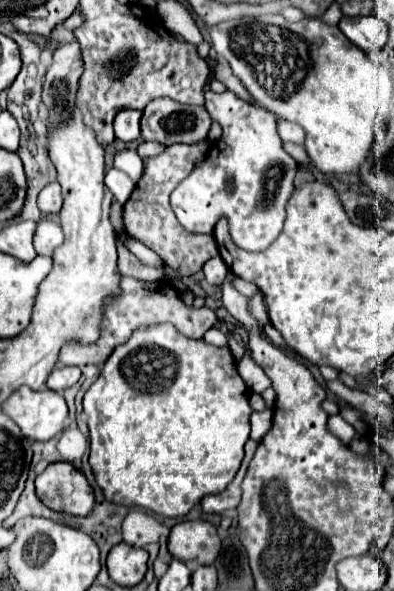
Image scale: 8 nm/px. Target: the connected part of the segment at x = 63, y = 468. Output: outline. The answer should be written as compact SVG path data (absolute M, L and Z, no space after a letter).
M50 463L36 477L36 495L52 511L68 515L88 515L94 507L92 487L70 463Z

